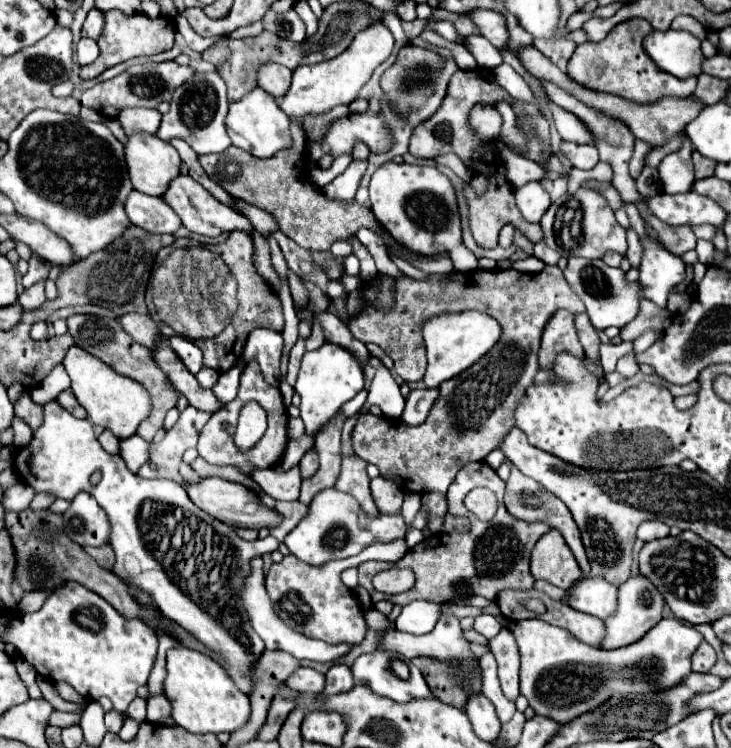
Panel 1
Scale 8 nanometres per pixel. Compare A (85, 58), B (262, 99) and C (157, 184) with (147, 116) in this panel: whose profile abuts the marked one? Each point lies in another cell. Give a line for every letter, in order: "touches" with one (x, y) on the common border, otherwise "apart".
A: apart
B: apart
C: touches (141, 132)

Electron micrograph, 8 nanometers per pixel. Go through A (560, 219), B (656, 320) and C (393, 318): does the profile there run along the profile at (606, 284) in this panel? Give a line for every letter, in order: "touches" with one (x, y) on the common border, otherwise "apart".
A: touches (584, 257)
B: touches (635, 315)
C: touches (573, 290)

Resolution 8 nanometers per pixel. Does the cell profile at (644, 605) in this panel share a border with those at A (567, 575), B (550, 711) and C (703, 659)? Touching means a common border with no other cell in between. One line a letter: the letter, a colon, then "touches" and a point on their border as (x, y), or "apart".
A: apart
B: touches (632, 642)
C: apart

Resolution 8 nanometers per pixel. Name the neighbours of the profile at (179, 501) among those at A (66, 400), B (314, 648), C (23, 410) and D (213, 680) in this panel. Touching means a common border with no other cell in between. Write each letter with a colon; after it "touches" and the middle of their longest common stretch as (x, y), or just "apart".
A: touches (68, 410)
B: touches (243, 604)
C: touches (41, 419)
D: touches (232, 680)

